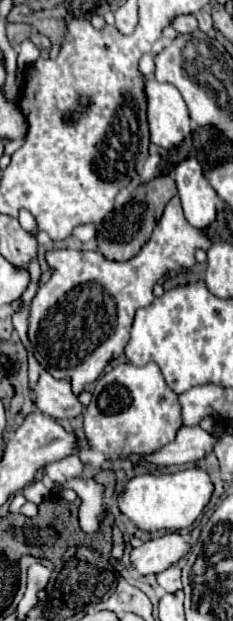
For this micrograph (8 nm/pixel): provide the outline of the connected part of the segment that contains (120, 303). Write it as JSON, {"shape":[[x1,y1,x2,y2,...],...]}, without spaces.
{"shape":[[175,196,167,204,147,244,127,262,111,262,101,252,47,250,45,262,51,278,37,290,29,316,29,342,35,360,53,378,69,378,73,394,79,396,99,378,111,360,123,354,135,310,151,304,155,282,167,270,191,268,195,264,195,250,207,250,209,246,209,236,187,224,179,208,179,198]]}

